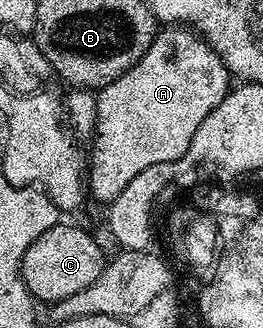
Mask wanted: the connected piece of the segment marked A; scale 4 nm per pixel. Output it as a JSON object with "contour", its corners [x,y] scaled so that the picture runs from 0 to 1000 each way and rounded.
{"contour":[[[719,85],[605,88],[589,101],[563,159],[548,159],[548,171],[532,171],[532,183],[517,183],[517,195],[502,195],[502,207],[487,207],[487,220],[471,220],[471,232],[426,244],[426,256],[369,277],[373,314],[365,317],[365,366],[357,369],[350,421],[357,448],[346,451],[342,470],[335,457],[335,579],[350,604],[373,616],[392,616],[392,622],[433,616],[441,598],[456,598],[456,585],[471,585],[471,573],[487,573],[487,561],[502,561],[502,549],[517,549],[517,537],[532,537],[532,524],[548,524],[548,512],[578,512],[578,500],[673,494],[677,485],[700,479],[730,439],[730,415],[745,415],[745,390],[760,390],[760,378],[776,378],[776,354],[791,354],[791,341],[806,341],[821,329],[821,317],[837,317],[837,305],[852,305],[852,293],[878,271],[878,262],[882,229],[875,216],[844,192],[840,171],[783,131],[783,119],[753,113]]]}

